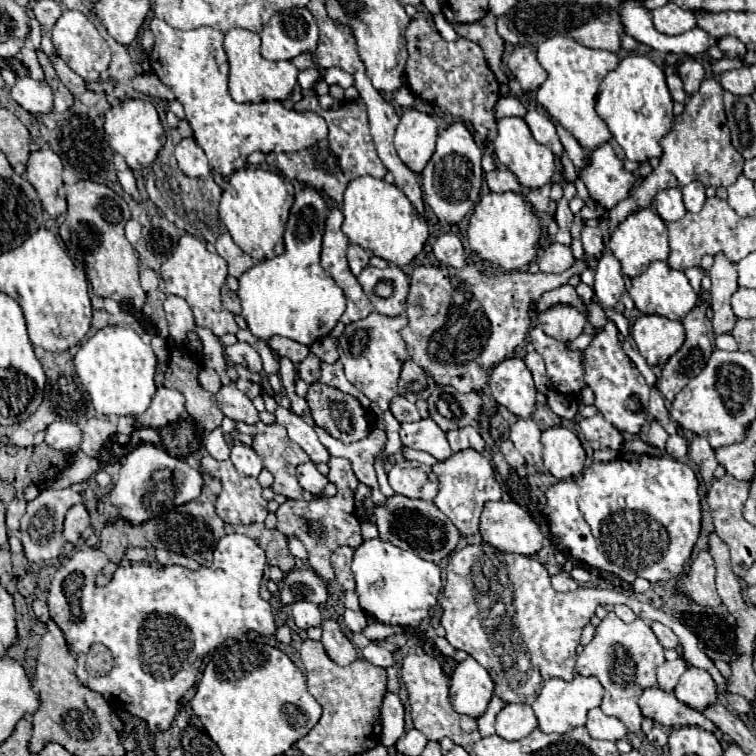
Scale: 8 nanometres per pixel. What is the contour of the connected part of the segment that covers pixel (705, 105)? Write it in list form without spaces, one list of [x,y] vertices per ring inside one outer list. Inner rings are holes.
[[[708,76],[702,82],[700,90],[694,96],[688,96],[684,104],[684,112],[674,118],[672,130],[660,140],[660,144],[664,148],[660,156],[660,166],[652,170],[642,180],[642,184],[632,190],[632,194],[626,200],[622,200],[618,206],[614,206],[608,212],[606,224],[610,232],[618,224],[622,224],[622,220],[626,220],[626,216],[630,216],[632,212],[640,208],[648,208],[660,190],[682,188],[694,180],[702,182],[704,186],[714,186],[714,188],[730,186],[742,174],[744,158],[730,144],[730,130],[726,126],[726,114],[722,106],[722,86],[712,76]]]

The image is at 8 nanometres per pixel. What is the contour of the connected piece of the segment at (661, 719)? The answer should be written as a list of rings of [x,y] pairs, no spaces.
[[[646,688],[638,700],[640,710],[644,716],[652,718],[654,722],[662,724],[662,726],[672,726],[672,728],[680,728],[680,726],[700,726],[708,732],[716,732],[716,724],[710,722],[708,718],[704,718],[698,710],[692,710],[690,706],[682,704],[676,700],[676,696],[672,692],[664,692],[660,688]]]

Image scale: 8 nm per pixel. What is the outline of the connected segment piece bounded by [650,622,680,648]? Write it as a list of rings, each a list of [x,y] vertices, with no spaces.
[[[650,622],[650,628],[654,630],[654,634],[658,636],[658,640],[660,640],[660,644],[664,646],[664,648],[678,648],[678,636],[670,630],[670,628],[666,628],[664,624],[660,624],[660,622]]]

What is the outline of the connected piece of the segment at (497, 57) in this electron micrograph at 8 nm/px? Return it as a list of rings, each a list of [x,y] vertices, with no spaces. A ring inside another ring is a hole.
[[[480,20],[480,24],[486,30],[484,40],[480,40],[480,48],[484,50],[484,56],[488,60],[488,66],[492,68],[492,72],[496,74],[496,78],[502,84],[508,84],[508,76],[502,72],[500,62],[502,62],[502,54],[504,54],[504,40],[498,36],[496,32],[496,20]]]

